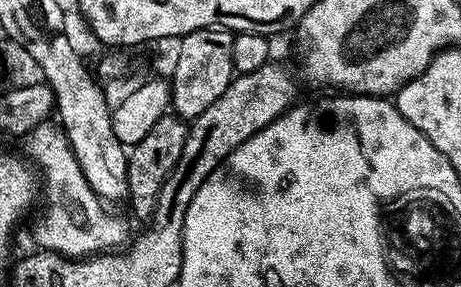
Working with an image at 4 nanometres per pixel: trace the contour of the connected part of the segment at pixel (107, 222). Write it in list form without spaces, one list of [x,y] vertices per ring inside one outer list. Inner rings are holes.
[[[51,121],[38,124],[38,128],[23,135],[22,142],[23,153],[42,171],[43,181],[44,178],[48,181],[48,211],[44,222],[36,226],[36,242],[41,251],[83,260],[94,254],[115,251],[129,241],[127,224],[108,215],[109,207],[96,195],[94,188],[90,188],[86,176],[82,176],[82,168],[59,125]]]

